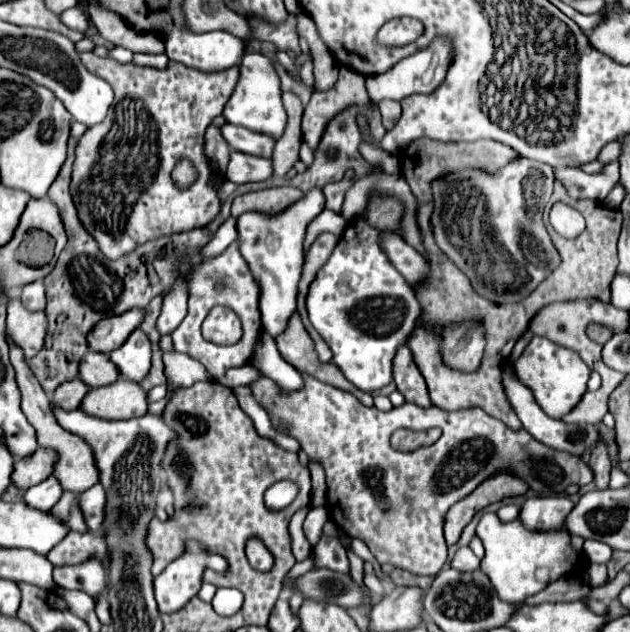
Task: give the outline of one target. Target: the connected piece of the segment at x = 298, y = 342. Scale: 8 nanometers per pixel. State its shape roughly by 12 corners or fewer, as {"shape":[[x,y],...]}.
{"shape":[[299,315],[275,337],[277,349],[297,371],[353,393],[367,407],[372,395],[359,391],[333,363],[317,359]]}

